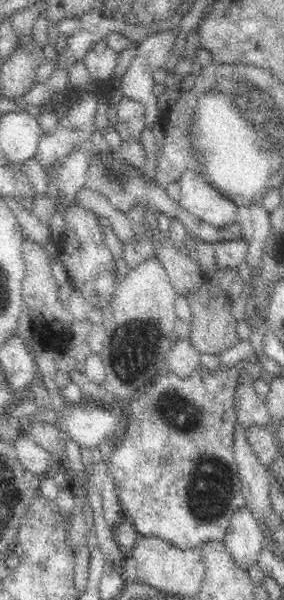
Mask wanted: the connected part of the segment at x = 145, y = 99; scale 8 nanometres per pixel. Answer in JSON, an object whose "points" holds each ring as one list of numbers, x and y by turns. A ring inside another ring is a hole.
{"points":[[177,27,170,29,170,31,158,32,158,35,152,35,152,37,142,39,136,46,137,50,133,60,130,62,126,72,122,75,122,78,118,79,120,93,122,97,129,99,130,101,136,101,141,103,146,111,144,126,152,132,152,128,156,123,160,122,160,111,158,110,157,101,158,98,154,94,154,73,158,69,166,67,166,62,170,55,170,50,174,46,174,38,178,34]]}

